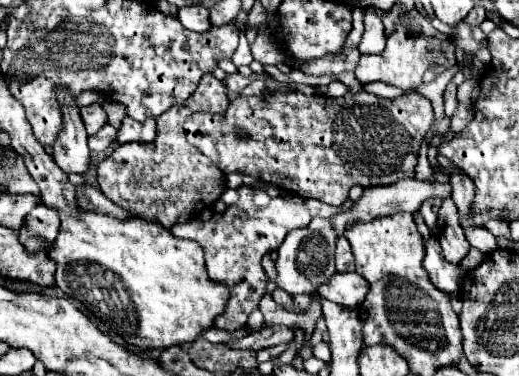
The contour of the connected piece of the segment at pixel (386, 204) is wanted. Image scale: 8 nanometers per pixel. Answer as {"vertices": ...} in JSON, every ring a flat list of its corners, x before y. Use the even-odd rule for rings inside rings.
{"vertices":[[405,179,405,181,397,181,397,185,377,185,377,187,369,187,363,191,361,199,355,203,355,207,349,211,349,213,343,213,343,215,337,215,333,217,333,225,335,225,335,231,337,235,343,235,345,227,349,223,355,223,355,221,369,221,373,217,381,217,381,215,387,215,387,213,397,213,397,211,409,211,409,213,415,213,423,201,427,199,447,199,449,197,449,183,437,183,437,181,421,181,421,179]]}

